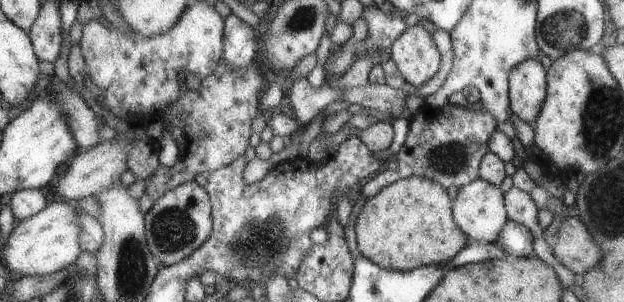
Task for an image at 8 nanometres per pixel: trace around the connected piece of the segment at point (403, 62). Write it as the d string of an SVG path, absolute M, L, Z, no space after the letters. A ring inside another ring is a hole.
M424 23L406 27L389 50L392 59L406 82L418 88L432 78L440 66L440 56Z

